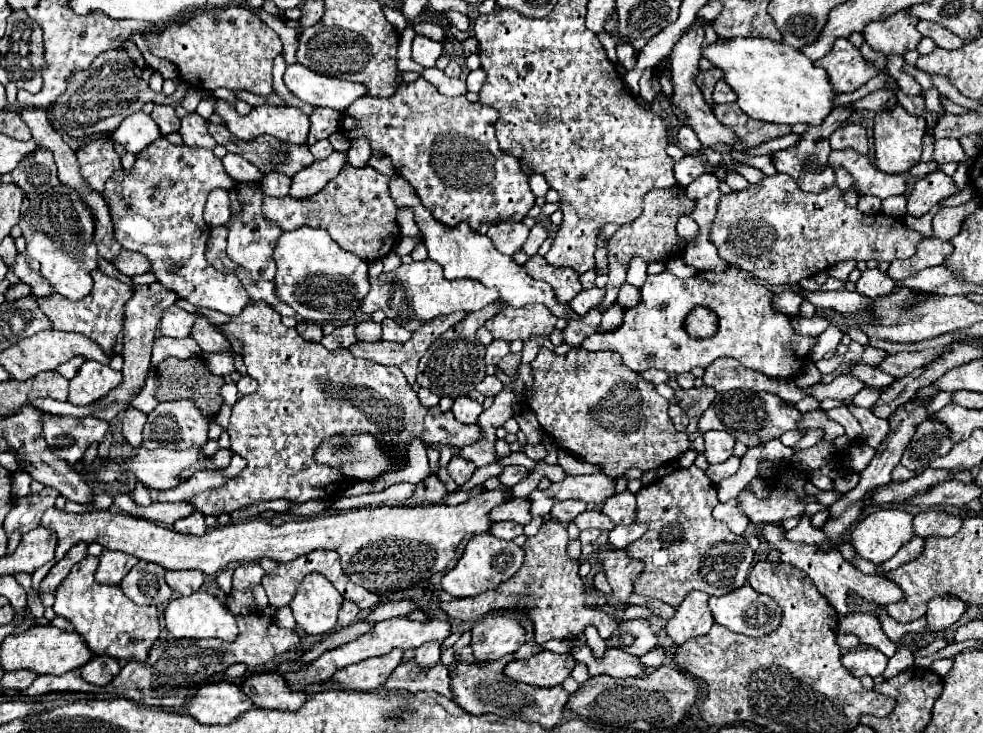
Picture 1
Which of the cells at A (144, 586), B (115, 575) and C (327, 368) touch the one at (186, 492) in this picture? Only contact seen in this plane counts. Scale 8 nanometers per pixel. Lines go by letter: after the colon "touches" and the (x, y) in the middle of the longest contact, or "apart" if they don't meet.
A: apart
B: apart
C: touches (228, 480)

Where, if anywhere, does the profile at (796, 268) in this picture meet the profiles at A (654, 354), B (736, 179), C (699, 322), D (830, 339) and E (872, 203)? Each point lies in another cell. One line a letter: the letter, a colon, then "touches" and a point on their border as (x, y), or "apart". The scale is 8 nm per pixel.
A: touches (743, 269)
B: touches (743, 189)
C: apart
D: apart
E: touches (866, 213)

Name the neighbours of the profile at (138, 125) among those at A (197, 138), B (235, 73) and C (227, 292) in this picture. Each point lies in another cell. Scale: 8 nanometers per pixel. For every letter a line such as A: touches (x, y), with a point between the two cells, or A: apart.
A: apart
B: apart
C: touches (151, 143)

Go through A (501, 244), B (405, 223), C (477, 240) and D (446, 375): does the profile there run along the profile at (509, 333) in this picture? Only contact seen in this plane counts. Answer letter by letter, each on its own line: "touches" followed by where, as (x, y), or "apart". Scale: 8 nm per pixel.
A: apart
B: apart
C: touches (535, 303)
D: touches (490, 318)

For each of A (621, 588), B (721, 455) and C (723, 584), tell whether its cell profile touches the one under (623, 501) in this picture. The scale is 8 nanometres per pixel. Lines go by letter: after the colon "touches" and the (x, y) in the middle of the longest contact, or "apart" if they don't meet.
A: apart
B: apart
C: touches (635, 508)

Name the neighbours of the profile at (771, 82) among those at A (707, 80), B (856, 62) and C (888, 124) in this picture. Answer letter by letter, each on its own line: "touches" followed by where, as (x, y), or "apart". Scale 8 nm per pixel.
A: touches (719, 69)
B: touches (827, 76)
C: apart

